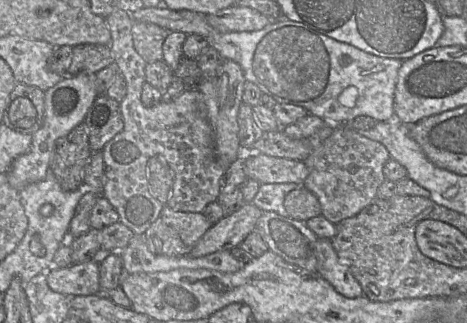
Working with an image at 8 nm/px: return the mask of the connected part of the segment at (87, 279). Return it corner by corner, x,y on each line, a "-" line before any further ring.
101,256
99,258
99,262
89,260
81,264
70,265
69,267
66,268
51,267
46,272
47,284
50,287
50,289
53,290
54,292
63,294
67,297
96,295
97,292
100,291
100,283
99,283
100,261

